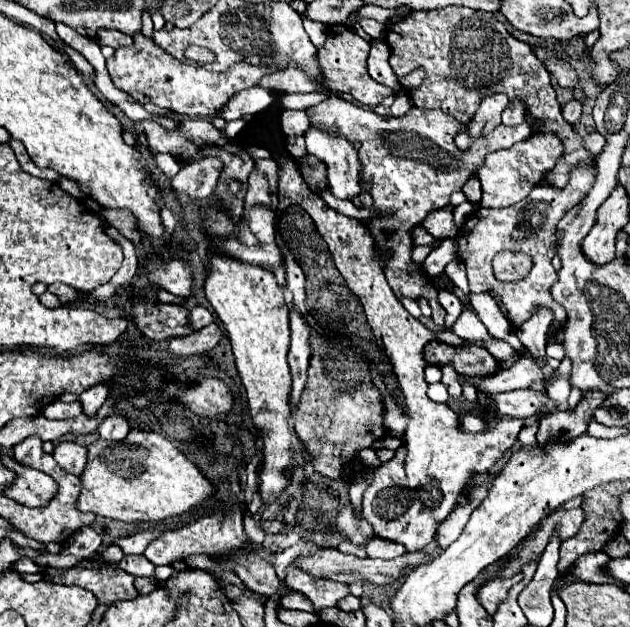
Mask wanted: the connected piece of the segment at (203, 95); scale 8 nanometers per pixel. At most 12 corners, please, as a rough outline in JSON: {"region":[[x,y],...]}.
{"region":[[134,36],[106,60],[140,104],[214,116],[270,66],[186,66]]}

